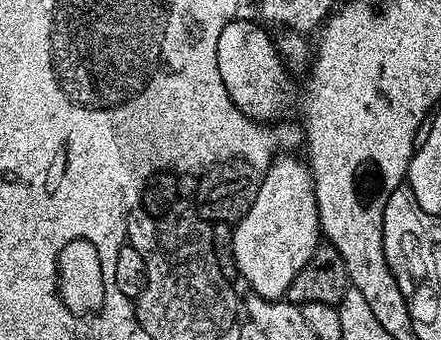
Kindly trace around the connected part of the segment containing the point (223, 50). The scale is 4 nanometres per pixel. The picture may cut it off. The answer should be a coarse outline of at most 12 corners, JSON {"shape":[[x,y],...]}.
{"shape":[[228,19],[217,66],[237,110],[271,122],[288,76],[262,23]]}

